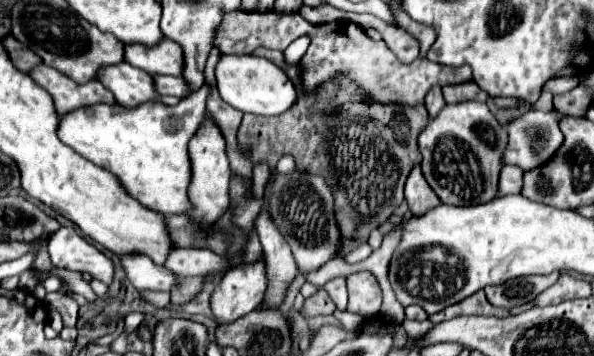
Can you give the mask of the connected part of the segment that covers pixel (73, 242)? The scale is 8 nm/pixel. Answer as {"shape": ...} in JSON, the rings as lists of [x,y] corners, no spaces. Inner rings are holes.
{"shape":[[[60,228],[48,238],[48,254],[54,266],[76,272],[88,272],[104,284],[112,282],[114,264],[92,242],[82,238],[74,228]]]}

